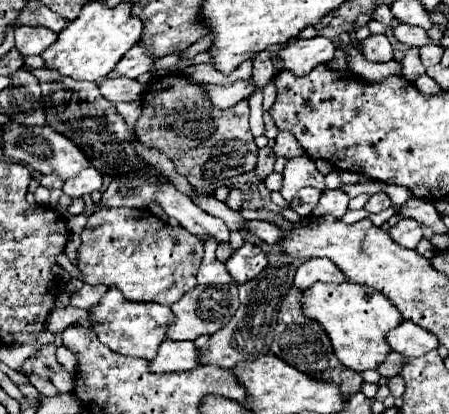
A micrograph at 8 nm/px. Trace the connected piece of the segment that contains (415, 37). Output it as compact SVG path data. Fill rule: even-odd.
M399 24L393 30L393 36L399 42L407 44L407 46L423 46L423 44L431 44L433 42L425 30L419 30L417 26L405 26L405 24Z

